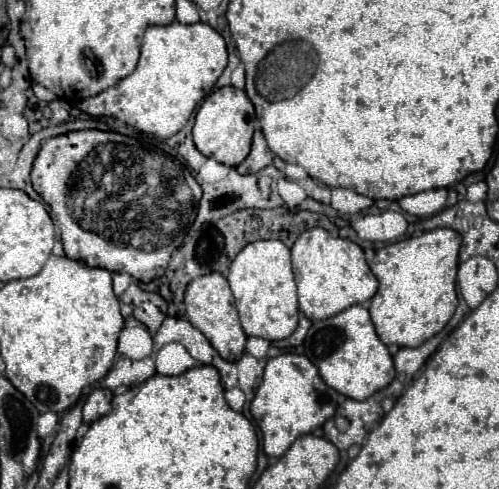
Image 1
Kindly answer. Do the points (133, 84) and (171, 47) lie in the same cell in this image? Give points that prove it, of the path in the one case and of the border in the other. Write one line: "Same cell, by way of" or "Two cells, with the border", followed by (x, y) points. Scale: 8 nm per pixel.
Same cell, by way of (155, 69)

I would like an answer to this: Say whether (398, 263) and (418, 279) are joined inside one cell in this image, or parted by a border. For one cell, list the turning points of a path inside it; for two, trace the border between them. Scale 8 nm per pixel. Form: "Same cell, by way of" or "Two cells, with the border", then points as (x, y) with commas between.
Same cell, by way of (412, 266)

